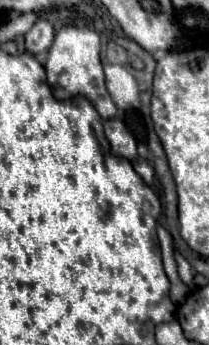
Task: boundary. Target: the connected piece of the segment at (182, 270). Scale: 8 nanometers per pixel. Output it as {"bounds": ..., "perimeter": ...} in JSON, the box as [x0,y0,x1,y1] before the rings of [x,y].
{"bounds":[175,253,193,285],"perimeter":[[[175,253],[175,259],[177,259],[177,267],[179,267],[179,277],[181,277],[181,281],[183,281],[185,285],[189,285],[191,279],[193,279],[193,269],[191,269],[191,265],[189,265],[179,253]]]}

